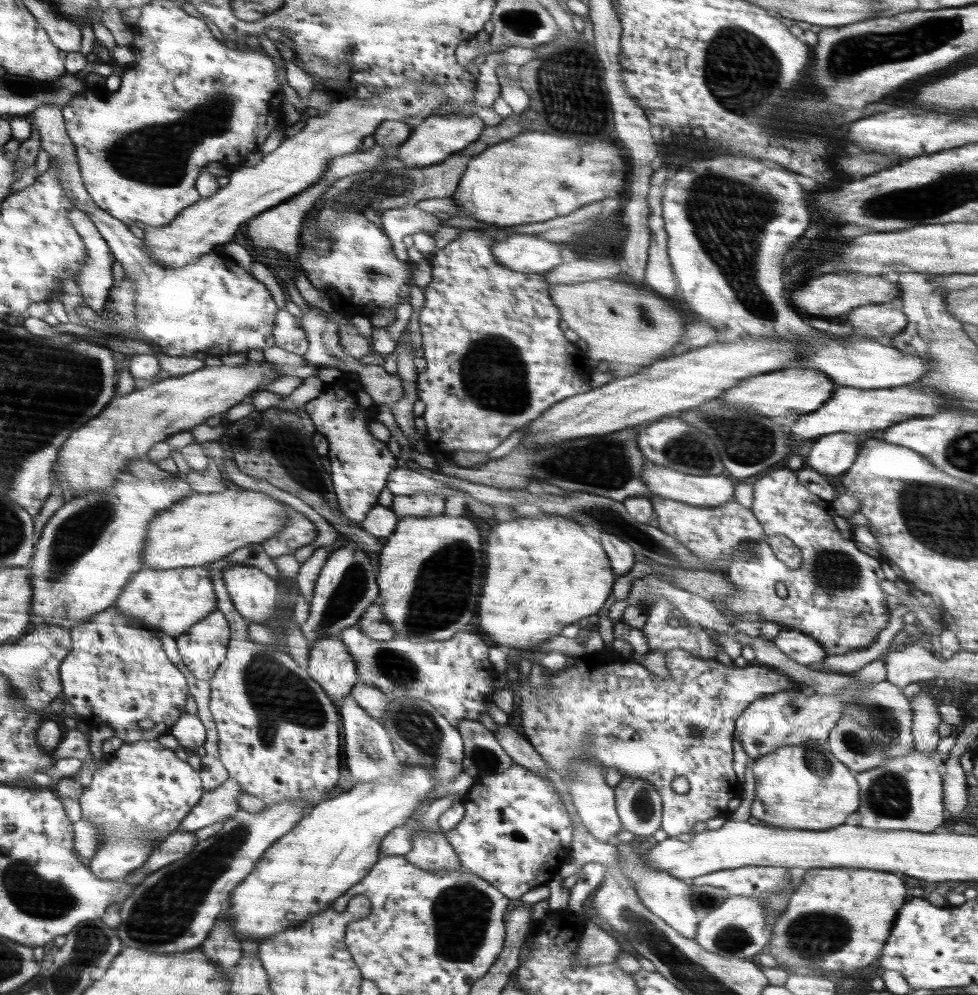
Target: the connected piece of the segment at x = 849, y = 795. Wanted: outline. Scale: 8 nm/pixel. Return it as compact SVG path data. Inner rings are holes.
M804 742L797 746L784 746L753 762L756 781L756 798L752 802L751 816L780 828L802 830L828 830L845 824L850 815L857 813L862 800L856 773L836 759L827 744Z

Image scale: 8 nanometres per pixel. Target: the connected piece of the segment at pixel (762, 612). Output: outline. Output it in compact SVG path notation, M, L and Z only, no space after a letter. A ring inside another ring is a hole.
M776 470L764 478L760 478L754 484L754 501L751 511L763 524L764 534L784 535L789 538L802 552L802 563L796 570L791 570L780 562L772 552L772 548L764 540L756 544L746 544L748 547L756 547L758 558L750 560L736 560L731 563L725 574L730 584L736 586L736 593L726 599L725 606L730 612L758 614L766 621L779 623L781 628L794 628L808 636L812 636L816 642L822 644L822 648L828 650L828 654L846 654L852 648L864 649L868 644L875 642L878 633L888 626L890 609L886 605L886 592L880 588L880 582L886 580L884 572L872 556L856 548L852 530L846 522L846 518L836 514L831 501L822 500L810 493L792 470ZM782 582L788 590L785 598L776 593L776 584Z

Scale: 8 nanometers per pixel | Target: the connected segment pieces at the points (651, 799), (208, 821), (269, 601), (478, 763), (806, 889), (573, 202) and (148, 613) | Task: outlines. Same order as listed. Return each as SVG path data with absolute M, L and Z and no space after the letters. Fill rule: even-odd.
M622 777L615 790L615 805L622 830L631 831L634 836L650 836L661 828L662 799L656 787L650 781L638 777Z
M236 778L228 779L228 782L224 782L220 788L212 792L207 791L179 830L196 832L216 822L227 822L241 810L238 797L242 792L240 782Z
M234 565L224 571L226 584L236 608L250 624L269 625L276 606L276 582L252 565Z
M461 720L458 722L457 729L463 739L463 772L470 774L477 781L488 775L500 774L514 763L512 758L508 757L508 754L501 748L494 733L486 729L480 721Z
M836 866L830 868L809 868L801 880L802 883L795 888L794 893L790 896L786 910L780 914L780 917L774 922L774 926L772 926L768 945L770 954L778 962L778 967L788 968L791 974L796 975L818 975L823 970L826 970L826 972L844 970L844 974L852 974L852 970L862 968L862 966L868 966L874 958L878 958L878 954L880 954L880 951L884 948L884 943L887 942L888 936L891 935L890 930L894 930L894 928L892 928L892 922L894 922L894 916L896 916L896 912L898 912L896 908L904 906L904 900L906 900L906 886L904 886L902 878L898 878L898 876L892 874L892 872L881 871L880 869Z
M526 132L510 140L488 147L486 151L470 159L468 170L452 200L460 209L460 217L466 216L476 221L500 227L527 225L545 222L558 216L566 216L586 204L606 198L618 198L626 186L626 160L622 150L614 144L592 140L580 144L578 140L560 140L550 132Z
M203 566L171 569L144 568L128 584L115 606L129 617L140 619L144 627L179 638L206 616L219 610L219 598L212 572Z

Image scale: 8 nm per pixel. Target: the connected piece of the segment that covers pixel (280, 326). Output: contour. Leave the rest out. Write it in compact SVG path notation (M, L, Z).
M287 309L276 312L275 326L272 327L275 346L303 356L310 348L310 341L303 327Z

